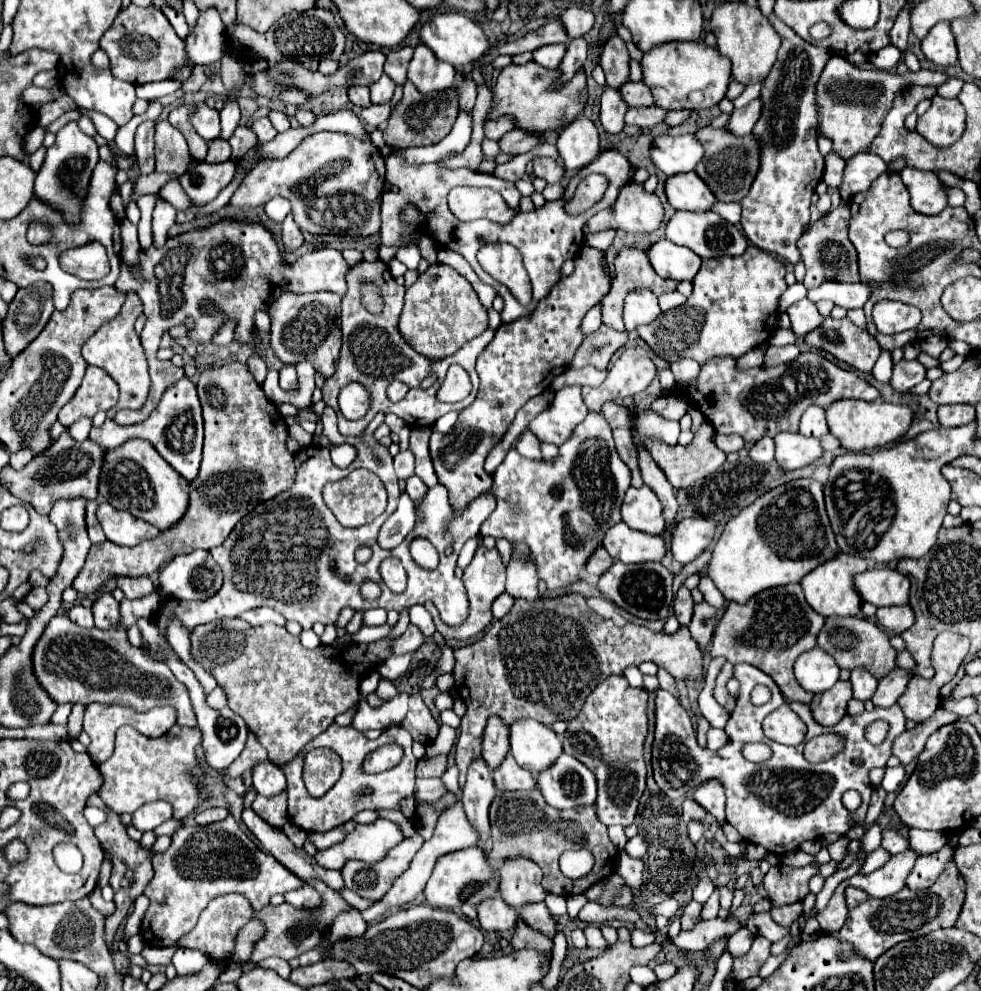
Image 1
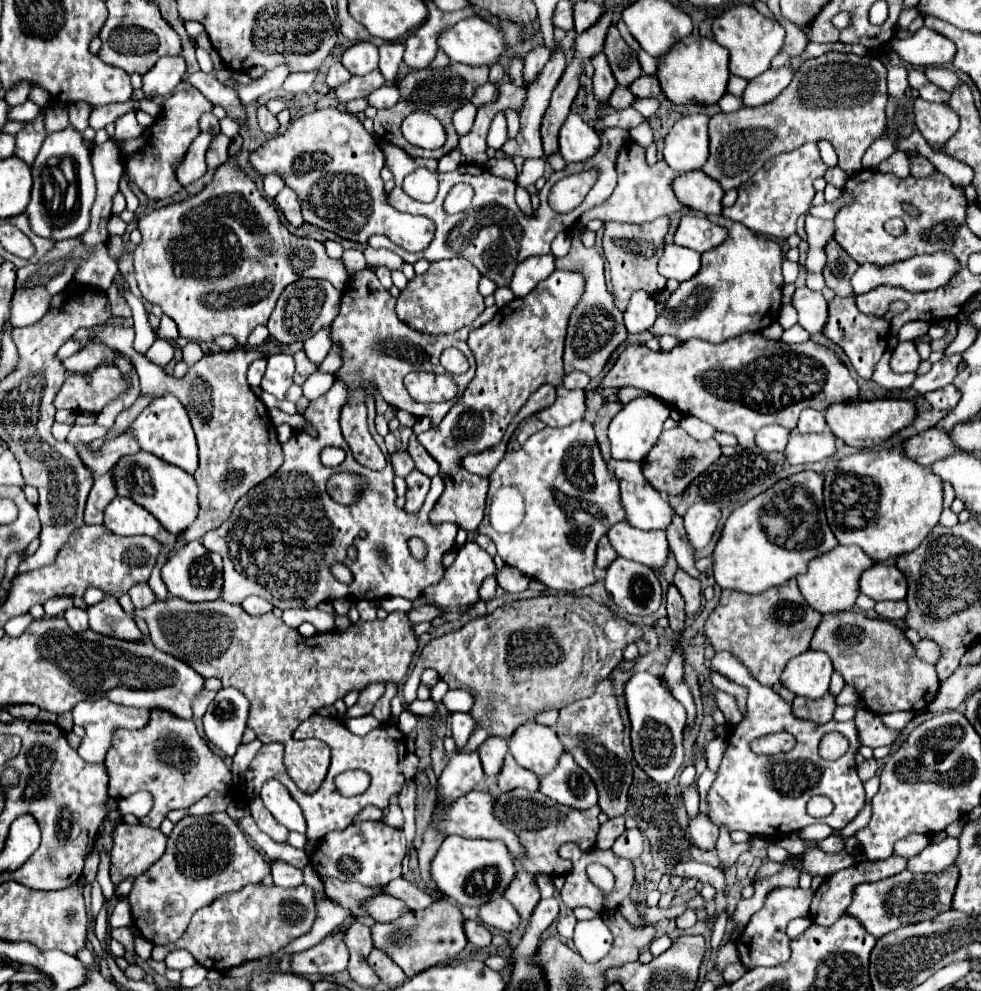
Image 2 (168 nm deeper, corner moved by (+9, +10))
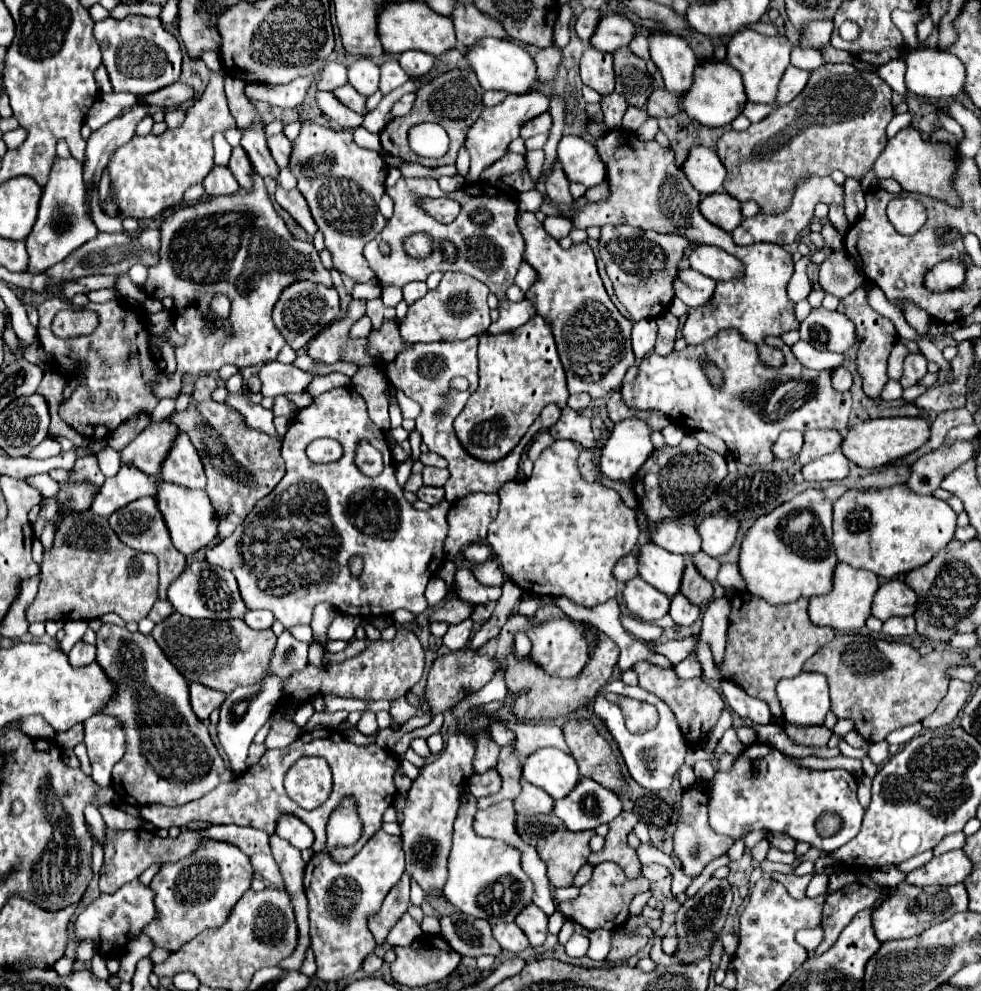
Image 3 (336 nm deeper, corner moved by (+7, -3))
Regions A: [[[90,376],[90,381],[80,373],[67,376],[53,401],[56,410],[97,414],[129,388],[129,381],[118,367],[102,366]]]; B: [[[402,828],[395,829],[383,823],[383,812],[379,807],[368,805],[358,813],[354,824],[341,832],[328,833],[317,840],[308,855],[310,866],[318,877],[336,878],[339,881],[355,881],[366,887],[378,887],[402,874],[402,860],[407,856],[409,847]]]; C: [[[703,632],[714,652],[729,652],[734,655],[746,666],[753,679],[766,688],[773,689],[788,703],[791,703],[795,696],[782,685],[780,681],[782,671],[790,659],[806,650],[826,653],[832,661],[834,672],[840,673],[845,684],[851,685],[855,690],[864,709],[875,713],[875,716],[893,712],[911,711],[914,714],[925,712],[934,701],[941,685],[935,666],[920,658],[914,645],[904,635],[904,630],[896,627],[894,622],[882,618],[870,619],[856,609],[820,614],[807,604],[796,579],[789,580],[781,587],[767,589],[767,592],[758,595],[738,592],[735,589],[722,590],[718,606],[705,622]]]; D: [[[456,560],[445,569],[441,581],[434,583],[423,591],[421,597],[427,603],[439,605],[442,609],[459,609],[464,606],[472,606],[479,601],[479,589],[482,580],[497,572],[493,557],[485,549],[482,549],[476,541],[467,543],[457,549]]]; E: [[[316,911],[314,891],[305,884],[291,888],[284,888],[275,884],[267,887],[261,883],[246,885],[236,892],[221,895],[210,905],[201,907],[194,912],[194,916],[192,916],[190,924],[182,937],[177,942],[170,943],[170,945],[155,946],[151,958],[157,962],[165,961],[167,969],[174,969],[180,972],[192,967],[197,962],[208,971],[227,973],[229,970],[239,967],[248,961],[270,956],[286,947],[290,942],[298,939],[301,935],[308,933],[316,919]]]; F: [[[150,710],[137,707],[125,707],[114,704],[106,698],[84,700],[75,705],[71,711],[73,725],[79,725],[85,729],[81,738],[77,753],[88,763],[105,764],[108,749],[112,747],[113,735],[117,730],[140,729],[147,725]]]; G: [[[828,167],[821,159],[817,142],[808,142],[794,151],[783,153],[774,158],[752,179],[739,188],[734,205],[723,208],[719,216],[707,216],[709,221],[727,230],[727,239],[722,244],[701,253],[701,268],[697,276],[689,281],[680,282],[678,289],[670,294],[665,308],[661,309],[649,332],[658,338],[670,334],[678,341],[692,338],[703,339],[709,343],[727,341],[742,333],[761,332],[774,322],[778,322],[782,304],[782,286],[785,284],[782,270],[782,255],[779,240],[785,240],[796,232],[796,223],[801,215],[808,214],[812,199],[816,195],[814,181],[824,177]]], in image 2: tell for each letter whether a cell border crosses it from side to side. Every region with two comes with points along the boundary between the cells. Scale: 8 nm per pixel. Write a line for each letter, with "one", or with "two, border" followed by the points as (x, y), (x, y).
A: one
B: two, border (382, 820), (367, 819), (355, 822)
C: two, border (823, 614), (811, 636), (809, 649)
D: one
E: two, border (165, 960), (165, 957), (171, 951), (176, 948), (183, 948), (197, 961)
F: one
G: two, border (721, 215), (744, 224), (761, 234), (769, 235), (777, 241)

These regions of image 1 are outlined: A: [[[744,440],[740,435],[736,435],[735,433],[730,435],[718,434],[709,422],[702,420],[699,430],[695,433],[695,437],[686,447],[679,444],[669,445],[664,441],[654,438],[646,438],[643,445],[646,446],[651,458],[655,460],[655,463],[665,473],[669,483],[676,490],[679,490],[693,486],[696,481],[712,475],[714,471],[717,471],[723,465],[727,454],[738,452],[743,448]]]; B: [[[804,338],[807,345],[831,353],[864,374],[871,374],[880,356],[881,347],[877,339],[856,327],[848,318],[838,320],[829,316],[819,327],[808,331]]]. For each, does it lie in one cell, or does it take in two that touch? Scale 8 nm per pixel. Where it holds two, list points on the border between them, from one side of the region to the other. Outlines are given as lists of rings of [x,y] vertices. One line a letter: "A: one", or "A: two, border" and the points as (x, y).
A: two, border (716, 433), (712, 436), (713, 442), (726, 454)
B: one

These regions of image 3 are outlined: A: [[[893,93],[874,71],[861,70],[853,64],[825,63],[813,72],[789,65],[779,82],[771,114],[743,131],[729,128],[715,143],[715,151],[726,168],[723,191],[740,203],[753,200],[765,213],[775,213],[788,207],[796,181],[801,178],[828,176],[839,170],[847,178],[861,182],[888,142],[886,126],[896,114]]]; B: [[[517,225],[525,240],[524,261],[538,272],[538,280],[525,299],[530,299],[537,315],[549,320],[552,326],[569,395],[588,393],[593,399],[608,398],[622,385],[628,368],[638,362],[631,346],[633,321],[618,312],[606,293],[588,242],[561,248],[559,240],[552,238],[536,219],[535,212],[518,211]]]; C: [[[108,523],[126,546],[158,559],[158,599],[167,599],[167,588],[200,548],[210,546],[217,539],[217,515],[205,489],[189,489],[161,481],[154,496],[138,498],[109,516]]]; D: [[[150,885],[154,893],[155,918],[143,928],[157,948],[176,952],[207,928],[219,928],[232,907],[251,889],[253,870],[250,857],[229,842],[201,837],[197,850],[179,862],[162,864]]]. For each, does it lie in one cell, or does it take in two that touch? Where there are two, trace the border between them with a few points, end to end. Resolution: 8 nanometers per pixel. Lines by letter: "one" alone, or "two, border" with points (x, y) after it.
A: two, border (811, 72), (806, 84), (788, 103), (774, 106)
B: one
C: two, border (154, 496), (156, 507), (165, 523), (172, 544), (189, 558)
D: one

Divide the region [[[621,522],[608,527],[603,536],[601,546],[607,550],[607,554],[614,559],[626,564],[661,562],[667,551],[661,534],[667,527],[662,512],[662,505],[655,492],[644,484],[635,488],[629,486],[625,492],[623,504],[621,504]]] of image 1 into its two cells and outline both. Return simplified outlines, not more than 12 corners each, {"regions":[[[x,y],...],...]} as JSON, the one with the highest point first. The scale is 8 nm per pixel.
{"regions":[[[629,486],[620,515],[628,527],[661,536],[667,527],[659,498]],[[608,527],[601,546],[614,561],[661,562],[661,536]]]}

